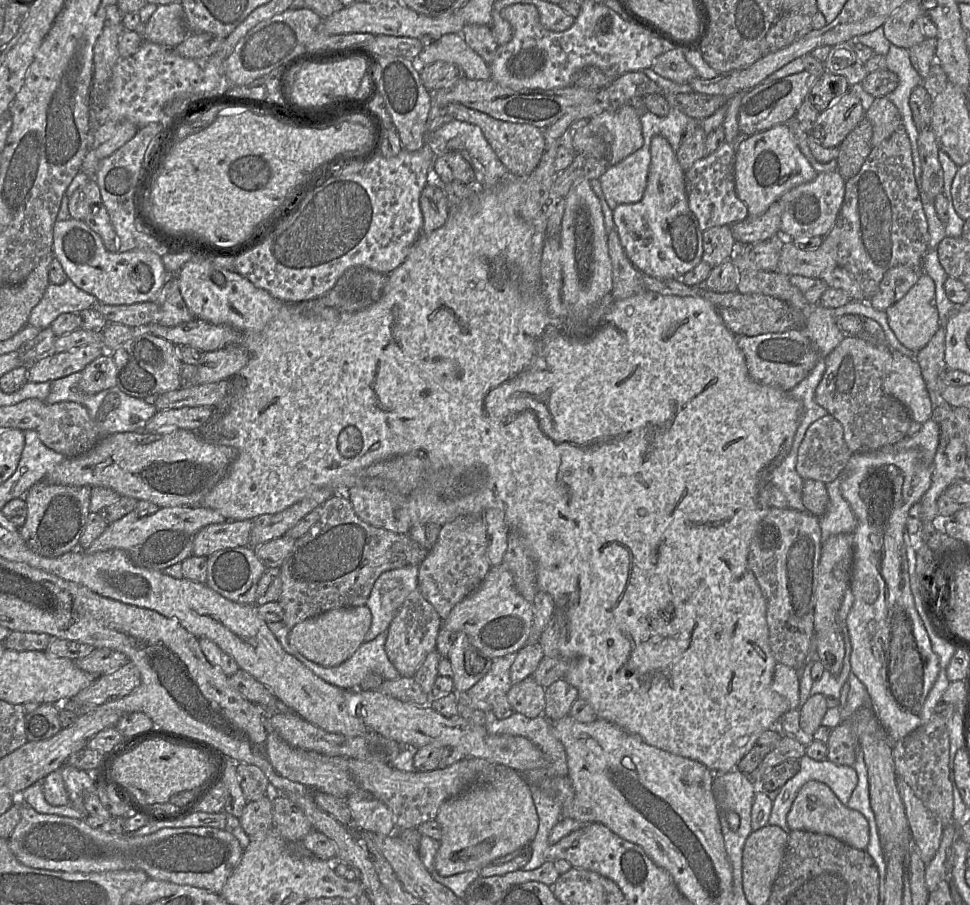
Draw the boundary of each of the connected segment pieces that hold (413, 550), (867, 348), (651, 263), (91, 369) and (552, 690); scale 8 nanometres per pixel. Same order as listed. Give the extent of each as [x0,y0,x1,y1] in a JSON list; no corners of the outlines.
[[278,493,428,630],[815,335,912,454],[613,135,703,279],[79,351,117,394],[544,679,578,722]]

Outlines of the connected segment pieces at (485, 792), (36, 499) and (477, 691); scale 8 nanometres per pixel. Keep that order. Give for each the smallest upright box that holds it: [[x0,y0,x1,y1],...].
[[434,768,539,876],[19,480,90,558],[467,653,516,714]]

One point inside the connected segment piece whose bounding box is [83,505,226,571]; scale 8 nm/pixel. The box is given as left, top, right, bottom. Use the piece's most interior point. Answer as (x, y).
(156, 541)

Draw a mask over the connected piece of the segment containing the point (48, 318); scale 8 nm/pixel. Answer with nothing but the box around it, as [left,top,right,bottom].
[28,278,96,329]

